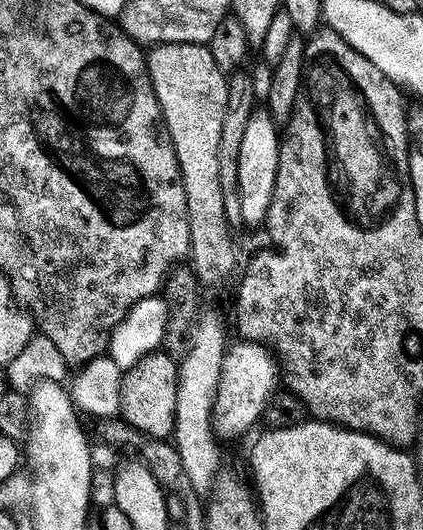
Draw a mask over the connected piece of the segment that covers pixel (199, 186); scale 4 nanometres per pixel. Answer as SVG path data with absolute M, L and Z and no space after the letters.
M161 42L147 51L146 61L160 115L164 117L164 129L176 153L186 192L190 267L201 287L220 286L232 273L237 273L236 246L232 243L233 235L222 204L218 164L222 116L226 116L228 103L228 78L214 62L207 45L199 42Z

